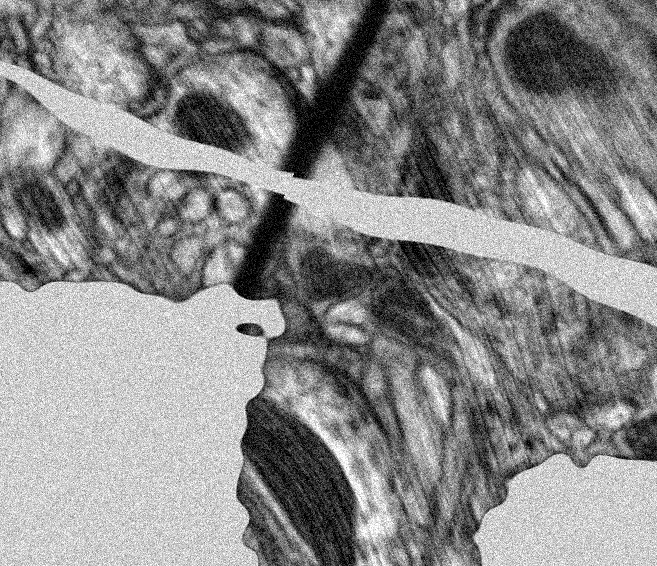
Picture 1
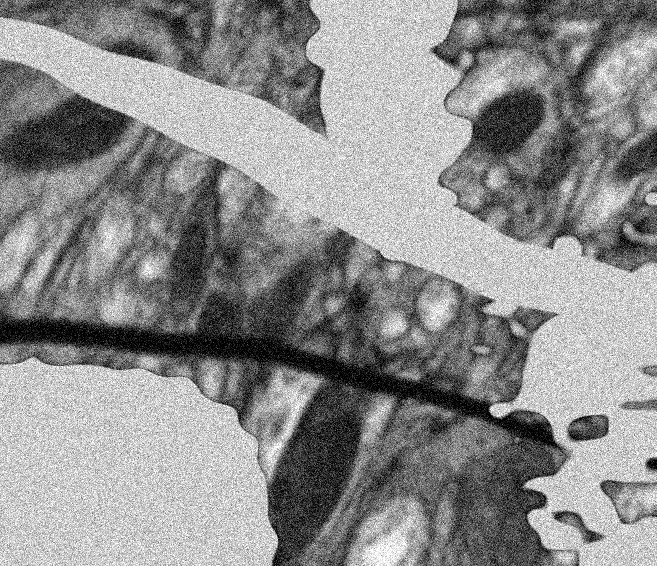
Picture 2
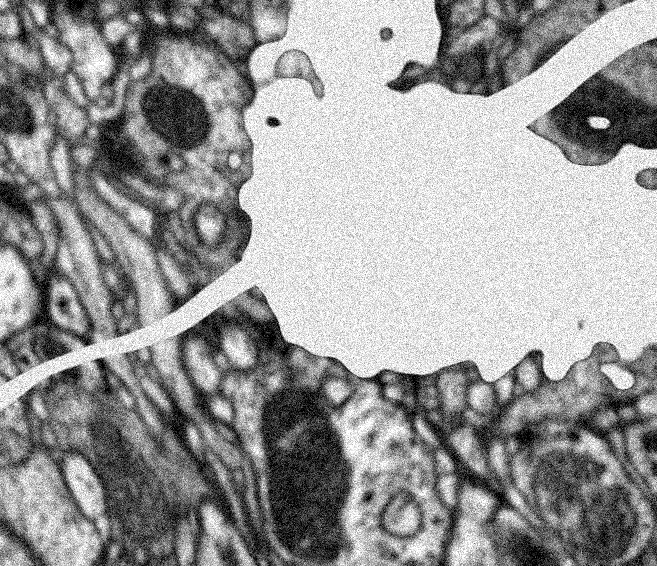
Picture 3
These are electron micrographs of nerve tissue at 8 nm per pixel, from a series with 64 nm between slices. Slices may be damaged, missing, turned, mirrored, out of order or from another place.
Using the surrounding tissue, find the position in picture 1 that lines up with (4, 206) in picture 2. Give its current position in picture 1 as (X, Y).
(638, 152)

